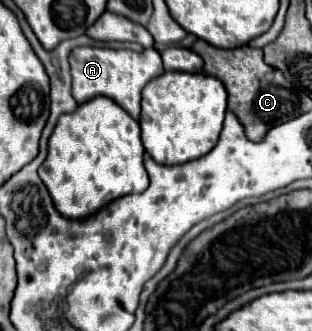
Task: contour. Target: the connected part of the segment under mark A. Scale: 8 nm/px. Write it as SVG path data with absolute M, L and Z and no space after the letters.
M76 47L68 59L70 59L70 69L72 69L72 97L78 103L88 101L90 97L104 95L116 101L134 119L138 119L140 115L142 87L164 71L160 53L156 49L144 49L142 53L136 53L136 51L126 51L126 49Z

